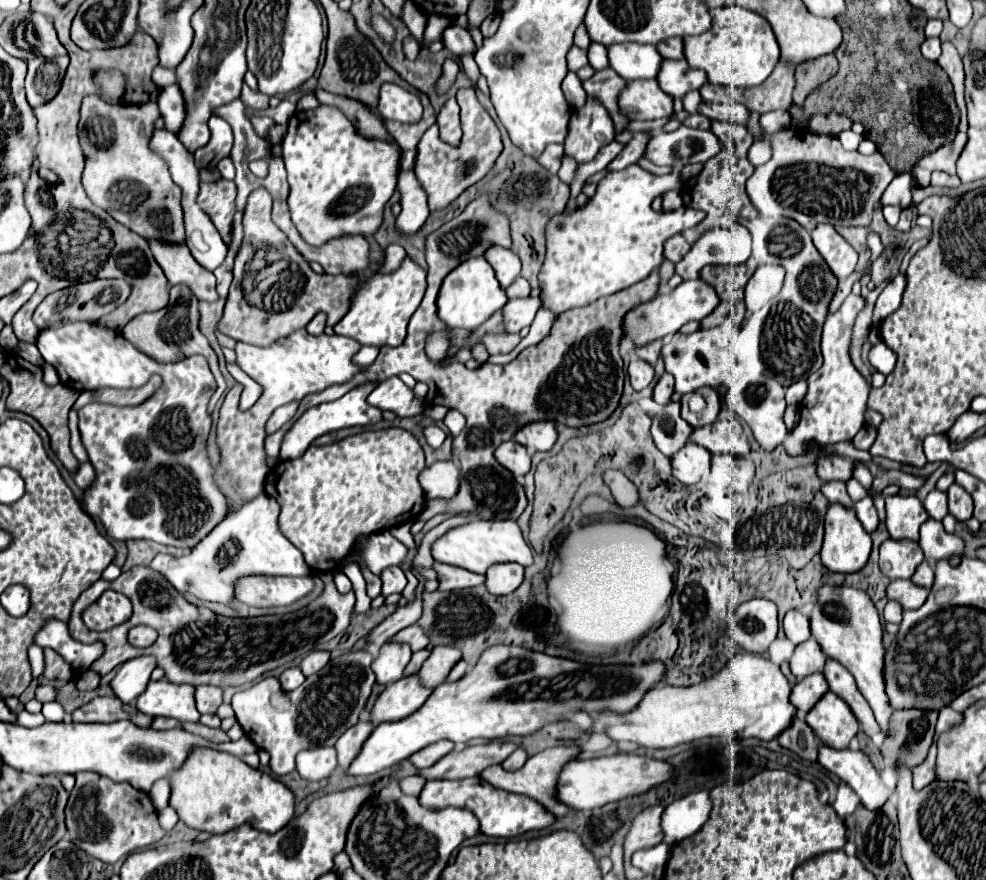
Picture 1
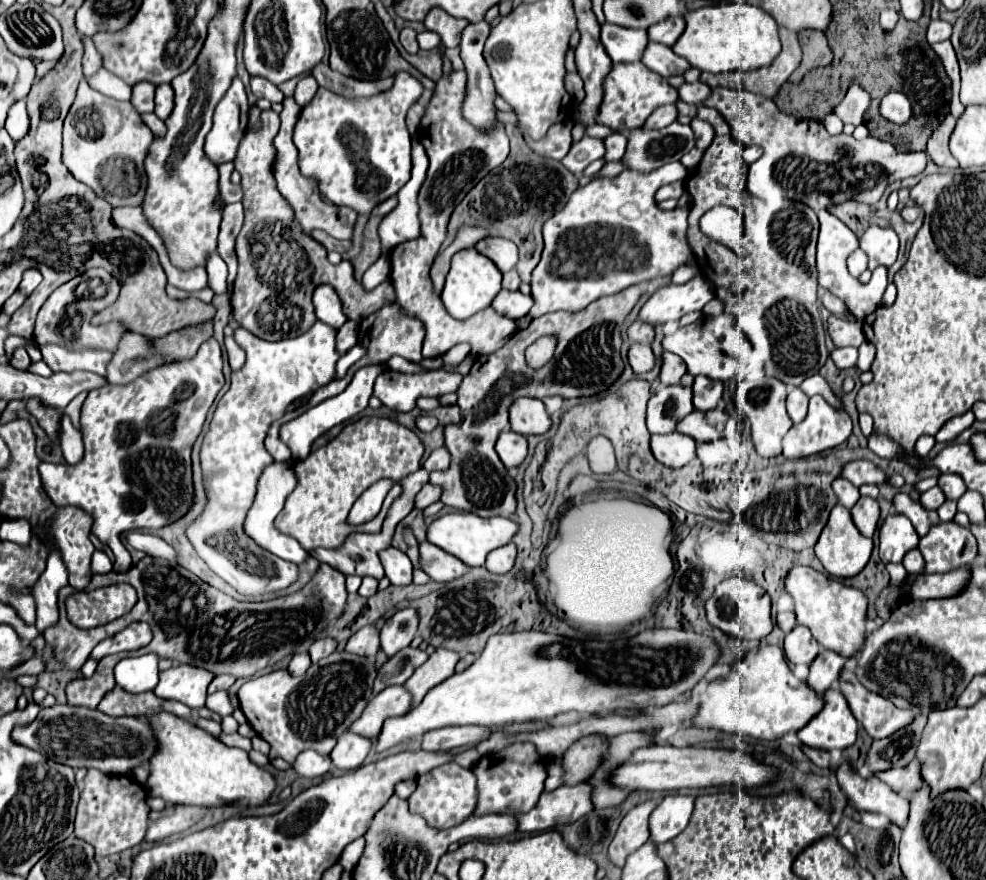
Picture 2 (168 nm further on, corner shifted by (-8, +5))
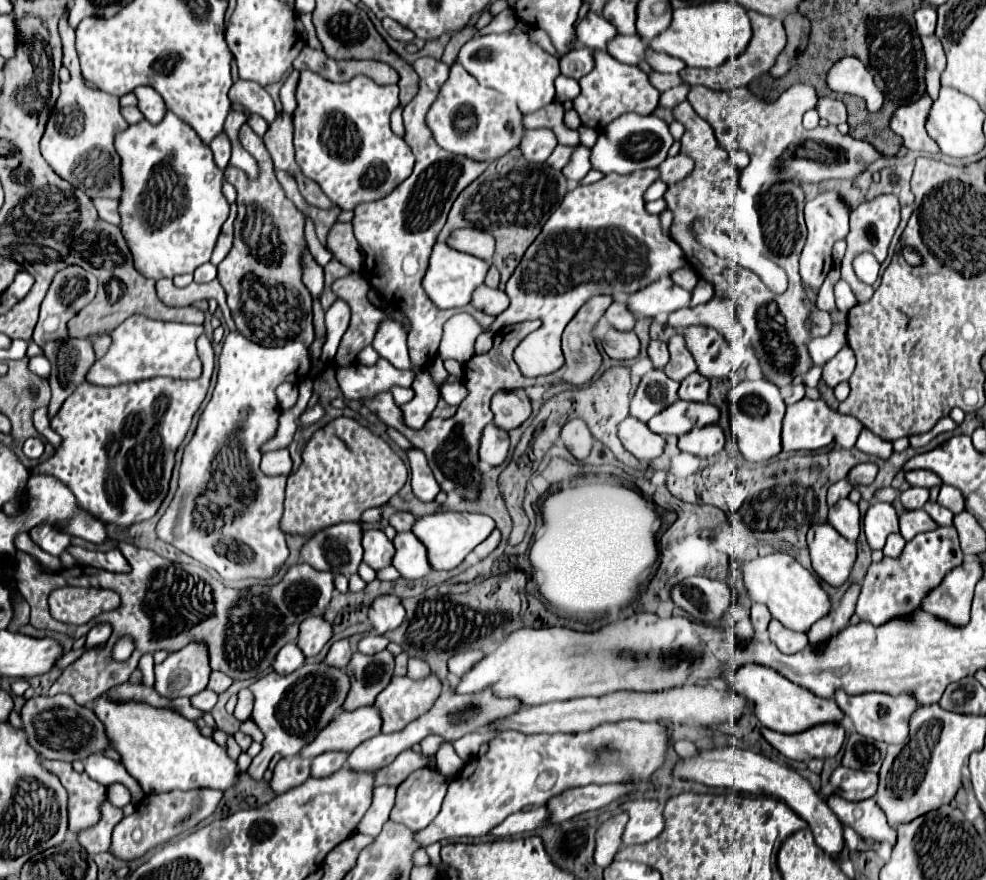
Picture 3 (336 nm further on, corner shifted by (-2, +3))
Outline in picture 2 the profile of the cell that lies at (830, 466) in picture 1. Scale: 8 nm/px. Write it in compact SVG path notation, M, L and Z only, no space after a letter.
M851 461L843 467L843 473L841 473L845 479L849 479L853 485L861 487L865 483L873 483L873 485L879 485L885 481L885 471L879 469L877 465L869 463L869 461Z

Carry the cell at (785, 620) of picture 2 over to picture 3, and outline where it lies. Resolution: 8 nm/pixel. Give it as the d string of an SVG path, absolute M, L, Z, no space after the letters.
M755 603L751 607L751 623L753 623L753 629L757 635L765 635L767 629L769 629L769 623L771 623L771 611L765 609L761 603Z

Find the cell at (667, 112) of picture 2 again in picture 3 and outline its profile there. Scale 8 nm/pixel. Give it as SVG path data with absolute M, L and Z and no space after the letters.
M679 85L679 87L675 87L675 89L669 89L667 93L661 95L659 107L663 107L663 109L673 109L673 107L677 107L677 105L687 97L687 91L689 91L689 85Z

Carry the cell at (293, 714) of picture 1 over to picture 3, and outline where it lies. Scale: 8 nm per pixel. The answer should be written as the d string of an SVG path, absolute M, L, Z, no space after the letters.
M305 663L301 669L297 669L291 675L279 675L279 673L267 673L253 685L249 685L249 691L255 697L251 719L259 725L263 731L263 749L257 757L253 757L253 763L249 767L249 775L253 779L261 779L269 767L269 761L273 755L283 757L295 757L301 753L305 745L309 745L315 735L325 729L333 717L341 711L347 693L351 689L351 679L345 673L345 669L331 667L327 663Z

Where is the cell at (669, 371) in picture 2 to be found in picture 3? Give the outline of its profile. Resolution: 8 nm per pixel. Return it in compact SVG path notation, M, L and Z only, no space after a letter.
M651 341L649 357L651 357L655 369L663 369L669 363L669 349L667 349L667 345L663 341Z

